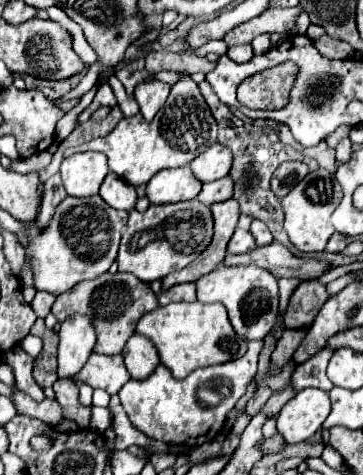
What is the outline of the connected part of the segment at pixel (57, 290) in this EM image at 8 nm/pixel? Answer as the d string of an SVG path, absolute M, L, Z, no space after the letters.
M67 196L45 232L37 232L35 222L27 224L31 244L25 248L33 264L35 288L55 296L71 290L77 282L93 280L105 274L117 258L121 228L127 224L127 212L115 210L101 196L71 198Z

